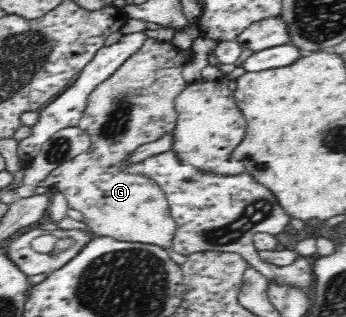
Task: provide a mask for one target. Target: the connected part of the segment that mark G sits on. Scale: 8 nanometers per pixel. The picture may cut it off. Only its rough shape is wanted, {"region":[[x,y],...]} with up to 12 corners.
{"region":[[143,45],[89,95],[91,148],[40,184],[96,236],[171,252],[159,183],[130,171],[175,130],[191,60]]}

